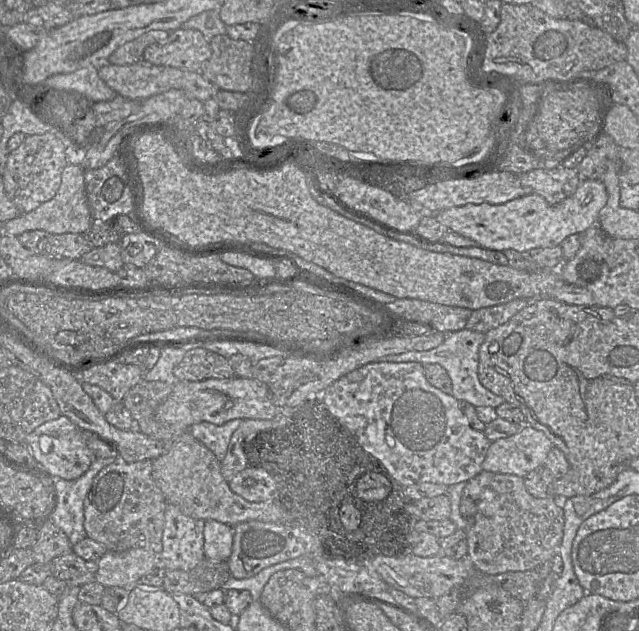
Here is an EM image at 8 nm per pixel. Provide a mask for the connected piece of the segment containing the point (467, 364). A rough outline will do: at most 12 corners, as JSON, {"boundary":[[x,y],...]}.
{"boundary":[[447,333],[427,351],[382,357],[389,362],[439,364],[452,395],[474,407],[506,402],[478,378],[485,333]]}

